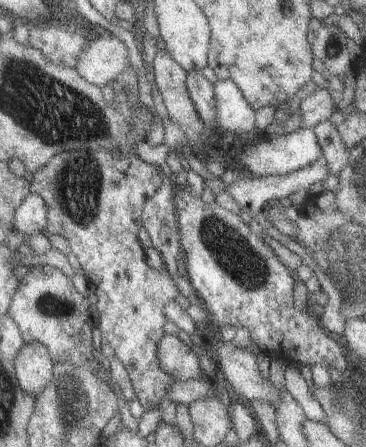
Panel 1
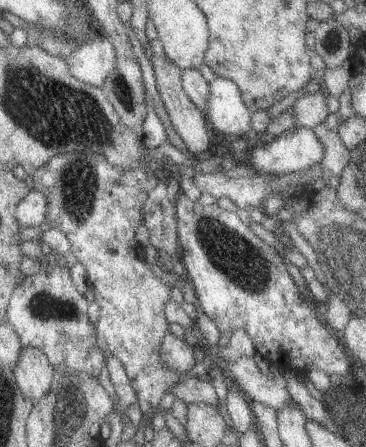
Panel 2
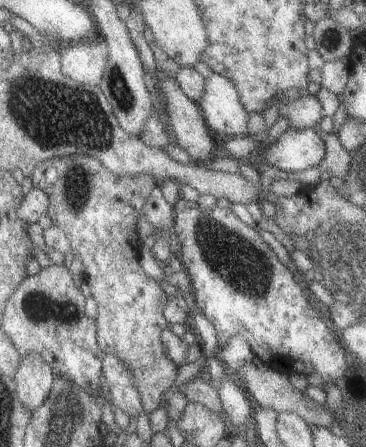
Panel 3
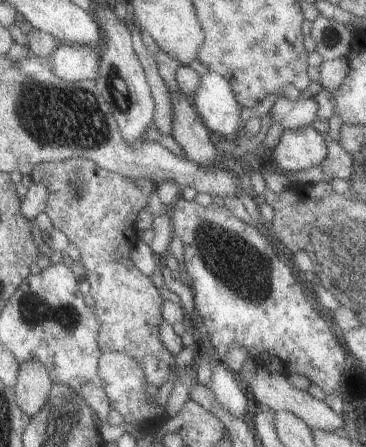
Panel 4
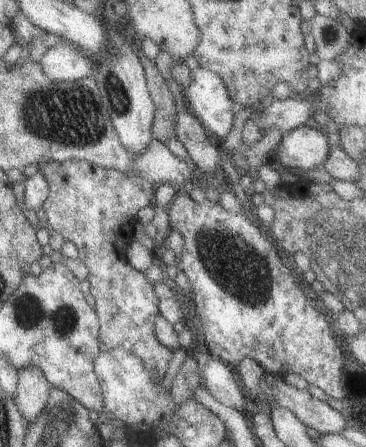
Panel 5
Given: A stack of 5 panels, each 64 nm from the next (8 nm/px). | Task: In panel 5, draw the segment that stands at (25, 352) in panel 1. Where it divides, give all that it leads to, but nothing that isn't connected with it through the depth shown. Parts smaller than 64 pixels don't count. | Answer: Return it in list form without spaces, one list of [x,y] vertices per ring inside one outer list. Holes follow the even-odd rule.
[[[27,366],[17,372],[17,392],[11,400],[27,426],[33,424],[45,410],[51,390],[53,388],[49,386],[39,368]]]

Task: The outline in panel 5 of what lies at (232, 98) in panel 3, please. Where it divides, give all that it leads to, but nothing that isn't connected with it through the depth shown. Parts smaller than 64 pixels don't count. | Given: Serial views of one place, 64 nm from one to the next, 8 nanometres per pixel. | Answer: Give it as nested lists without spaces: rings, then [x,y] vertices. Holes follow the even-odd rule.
[[[193,68],[189,70],[189,78],[189,84],[183,86],[187,110],[203,124],[201,130],[215,134],[217,140],[223,142],[233,124],[235,102],[229,98],[219,74]]]

